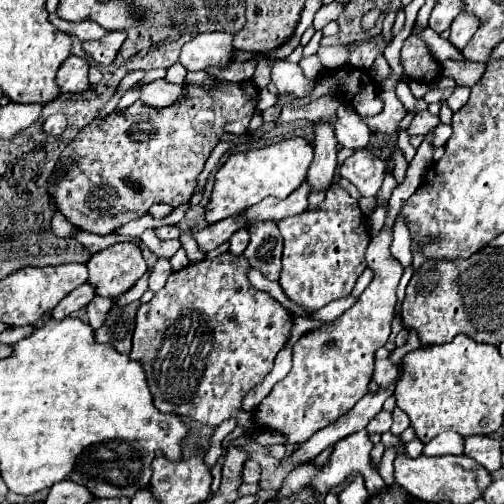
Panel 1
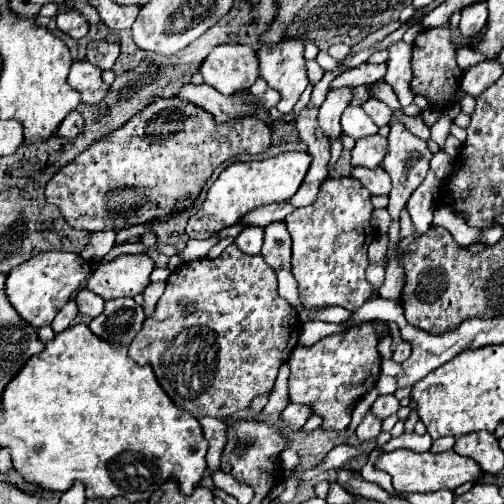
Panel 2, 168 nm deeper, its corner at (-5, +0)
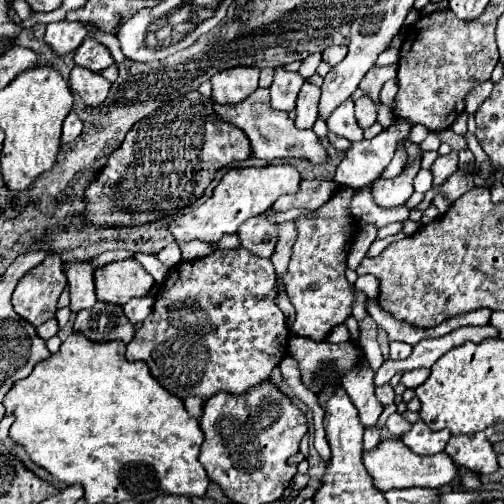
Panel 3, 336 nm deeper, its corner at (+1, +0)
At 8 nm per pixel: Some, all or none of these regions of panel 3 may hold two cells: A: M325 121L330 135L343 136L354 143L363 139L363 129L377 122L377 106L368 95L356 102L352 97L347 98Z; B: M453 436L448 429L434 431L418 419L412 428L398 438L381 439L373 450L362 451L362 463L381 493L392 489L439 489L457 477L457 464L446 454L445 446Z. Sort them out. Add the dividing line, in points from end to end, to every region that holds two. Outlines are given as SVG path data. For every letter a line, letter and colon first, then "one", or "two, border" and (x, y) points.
A: two, border (355, 102), (355, 121), (363, 128)
B: two, border (398, 439), (420, 455), (444, 451)

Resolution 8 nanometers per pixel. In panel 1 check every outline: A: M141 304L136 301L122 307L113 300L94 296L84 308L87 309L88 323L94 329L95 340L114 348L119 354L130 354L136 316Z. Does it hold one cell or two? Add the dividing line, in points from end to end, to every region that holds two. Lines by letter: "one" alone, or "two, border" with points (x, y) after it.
A: two, border (114, 303), (106, 312), (102, 323), (94, 329)

